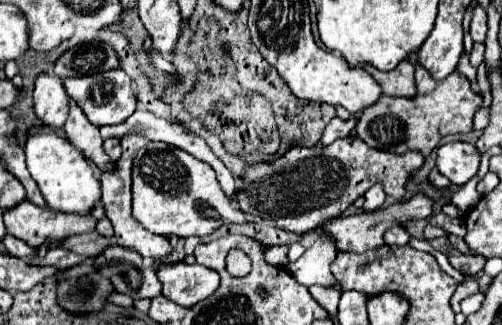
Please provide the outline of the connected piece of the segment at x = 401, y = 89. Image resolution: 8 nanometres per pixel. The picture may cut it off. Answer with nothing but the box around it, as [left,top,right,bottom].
[364,61,414,97]

